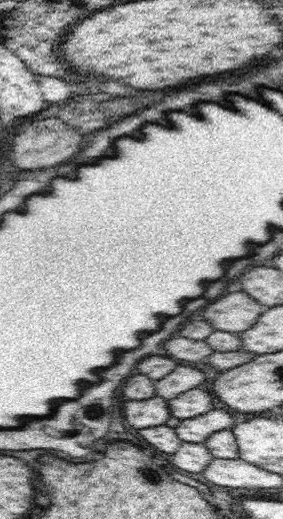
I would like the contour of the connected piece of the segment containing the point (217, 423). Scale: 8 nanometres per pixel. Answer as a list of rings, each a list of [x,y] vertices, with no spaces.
[[[211,410],[203,416],[179,421],[174,428],[182,442],[201,442],[213,433],[231,429],[233,418],[225,410]]]

